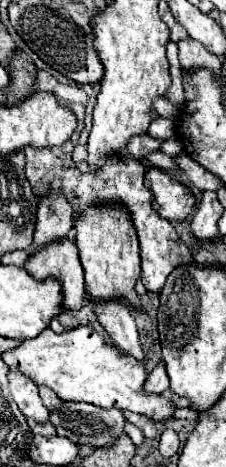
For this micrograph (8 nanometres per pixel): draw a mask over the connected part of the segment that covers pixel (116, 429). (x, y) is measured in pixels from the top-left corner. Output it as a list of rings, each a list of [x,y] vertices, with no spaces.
[[[63,402],[57,410],[49,412],[49,422],[55,426],[57,436],[65,436],[71,442],[89,444],[89,446],[109,446],[123,434],[125,416],[117,408],[105,410],[93,404],[85,404],[85,402]]]

